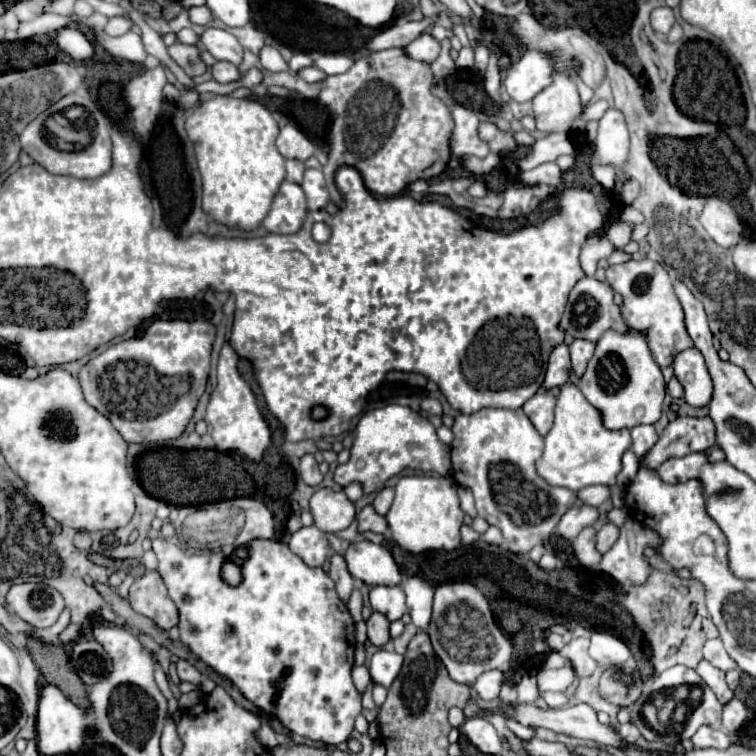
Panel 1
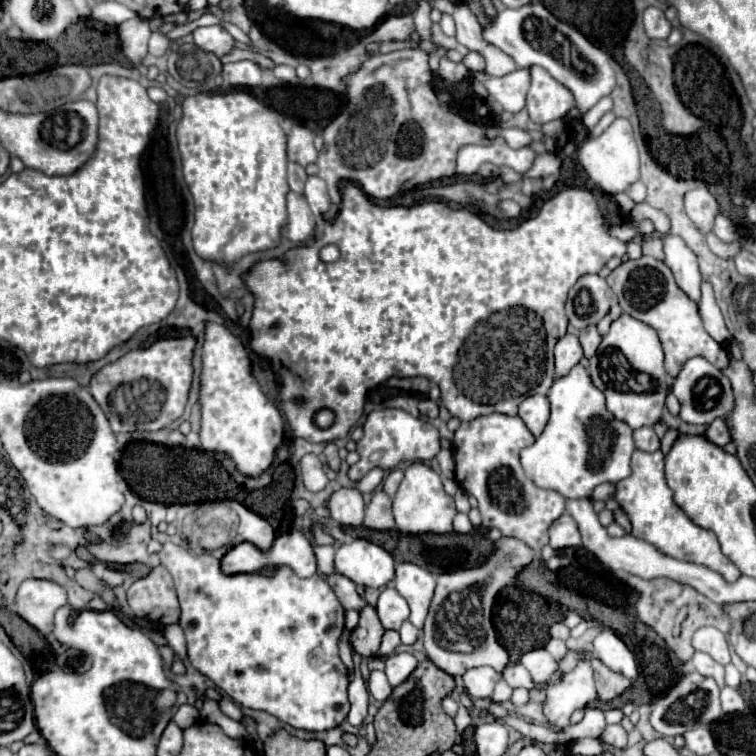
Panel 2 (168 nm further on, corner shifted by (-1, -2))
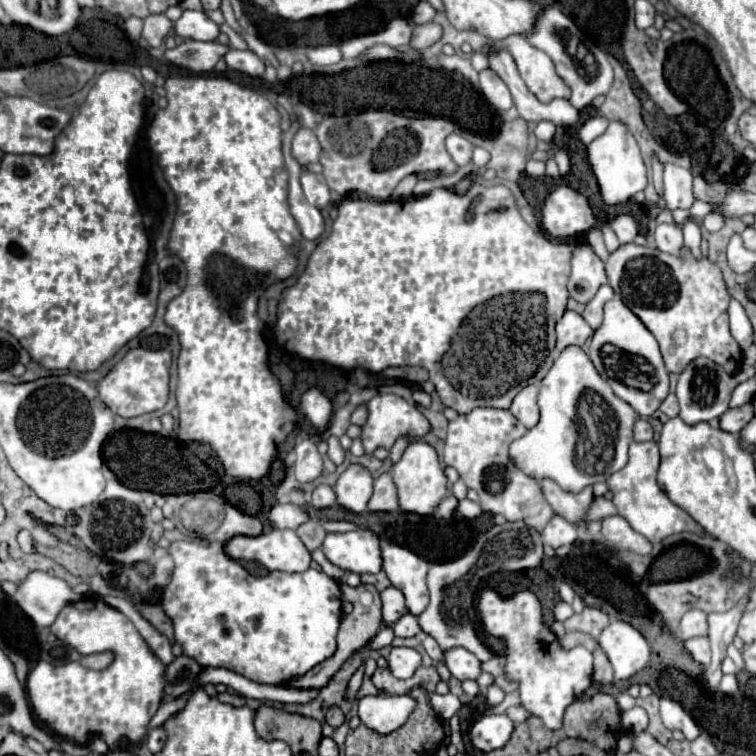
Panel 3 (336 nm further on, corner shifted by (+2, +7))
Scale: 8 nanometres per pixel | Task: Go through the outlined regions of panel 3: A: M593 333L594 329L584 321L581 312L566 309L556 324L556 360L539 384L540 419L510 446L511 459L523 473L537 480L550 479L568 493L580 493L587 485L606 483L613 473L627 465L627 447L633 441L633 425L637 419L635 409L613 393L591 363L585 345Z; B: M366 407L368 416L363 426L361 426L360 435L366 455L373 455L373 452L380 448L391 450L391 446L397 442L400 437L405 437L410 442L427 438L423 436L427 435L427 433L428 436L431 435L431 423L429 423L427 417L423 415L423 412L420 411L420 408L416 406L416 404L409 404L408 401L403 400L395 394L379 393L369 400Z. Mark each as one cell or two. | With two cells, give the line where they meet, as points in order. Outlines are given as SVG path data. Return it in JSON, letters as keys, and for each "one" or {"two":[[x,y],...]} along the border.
{"A":{"two":[[584,347],[570,345],[557,353]]},"B":"one"}

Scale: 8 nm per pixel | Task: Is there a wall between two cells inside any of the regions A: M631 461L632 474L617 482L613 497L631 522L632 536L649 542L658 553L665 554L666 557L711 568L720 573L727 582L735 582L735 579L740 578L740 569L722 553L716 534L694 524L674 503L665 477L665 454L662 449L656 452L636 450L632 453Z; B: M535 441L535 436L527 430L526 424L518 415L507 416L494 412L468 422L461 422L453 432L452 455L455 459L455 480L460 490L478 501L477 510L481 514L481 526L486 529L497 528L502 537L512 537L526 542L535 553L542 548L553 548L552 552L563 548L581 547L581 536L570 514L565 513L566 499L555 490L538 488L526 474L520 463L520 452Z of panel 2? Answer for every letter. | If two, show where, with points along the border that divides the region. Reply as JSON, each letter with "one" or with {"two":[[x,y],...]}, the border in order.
{"A":"one","B":{"two":[[564,513],[548,528],[548,547]]}}

